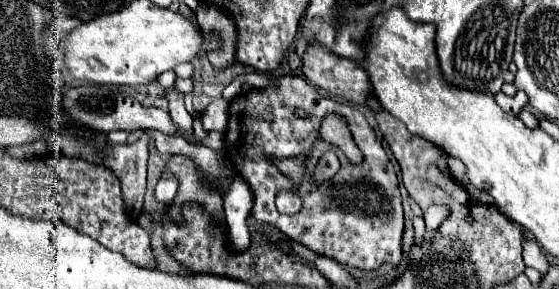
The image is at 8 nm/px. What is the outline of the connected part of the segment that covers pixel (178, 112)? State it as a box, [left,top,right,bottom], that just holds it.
[166,89,192,129]

